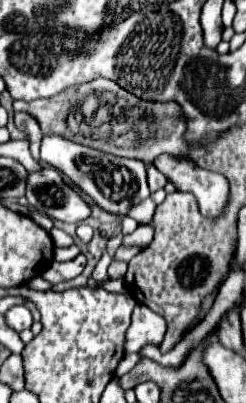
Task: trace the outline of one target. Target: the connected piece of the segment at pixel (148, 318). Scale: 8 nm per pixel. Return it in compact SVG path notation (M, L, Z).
M138 304L132 312L132 324L126 334L126 352L140 352L146 344L160 346L164 334L166 320L144 304Z

